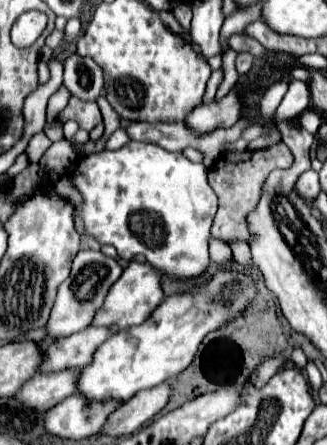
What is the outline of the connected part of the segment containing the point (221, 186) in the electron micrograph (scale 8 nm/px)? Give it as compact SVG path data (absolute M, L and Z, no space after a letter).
M275 143L267 149L259 149L259 151L241 151L241 153L227 153L221 159L215 161L213 167L207 169L209 175L209 185L213 187L213 191L219 197L219 211L213 219L213 227L211 227L211 235L223 241L231 241L231 239L247 239L247 225L245 225L245 215L249 211L255 209L259 197L261 197L261 185L265 181L265 177L273 171L273 169L287 169L289 165L293 165L293 155L289 151L289 147L285 147L285 143Z

